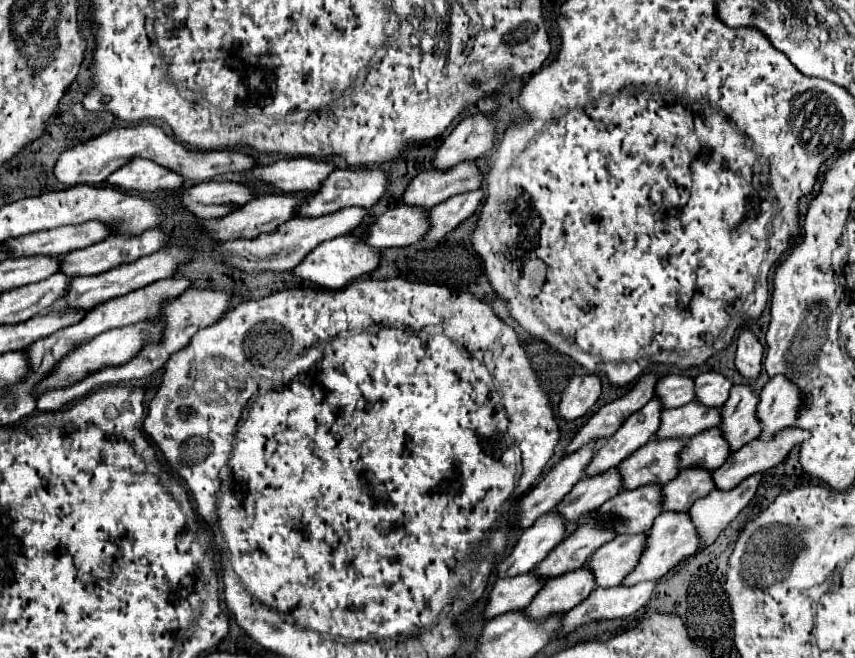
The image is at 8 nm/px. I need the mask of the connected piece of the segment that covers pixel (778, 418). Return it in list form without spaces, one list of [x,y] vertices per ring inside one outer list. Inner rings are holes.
[[[785,375],[769,377],[761,391],[759,419],[763,423],[761,439],[773,437],[773,433],[795,425],[801,411],[801,391]]]

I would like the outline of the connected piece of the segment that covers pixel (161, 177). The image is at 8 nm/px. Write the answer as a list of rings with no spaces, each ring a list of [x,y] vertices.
[[[133,159],[109,175],[107,183],[117,189],[139,193],[153,193],[159,189],[179,191],[185,183],[185,177],[165,167],[157,167],[157,163],[151,163],[149,159]]]

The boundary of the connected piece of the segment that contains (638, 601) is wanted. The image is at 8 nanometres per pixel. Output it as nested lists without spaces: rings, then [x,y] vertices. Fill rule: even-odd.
[[[641,581],[637,585],[617,585],[617,587],[595,587],[585,601],[573,607],[563,617],[563,629],[559,635],[567,635],[583,623],[597,619],[619,619],[629,617],[639,611],[651,597],[655,589],[653,581]]]

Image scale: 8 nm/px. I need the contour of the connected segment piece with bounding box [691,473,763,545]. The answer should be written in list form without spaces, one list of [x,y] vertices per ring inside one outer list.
[[[755,473],[729,491],[713,489],[707,497],[697,499],[691,507],[691,519],[701,533],[703,545],[711,545],[719,533],[749,505],[763,473]]]

